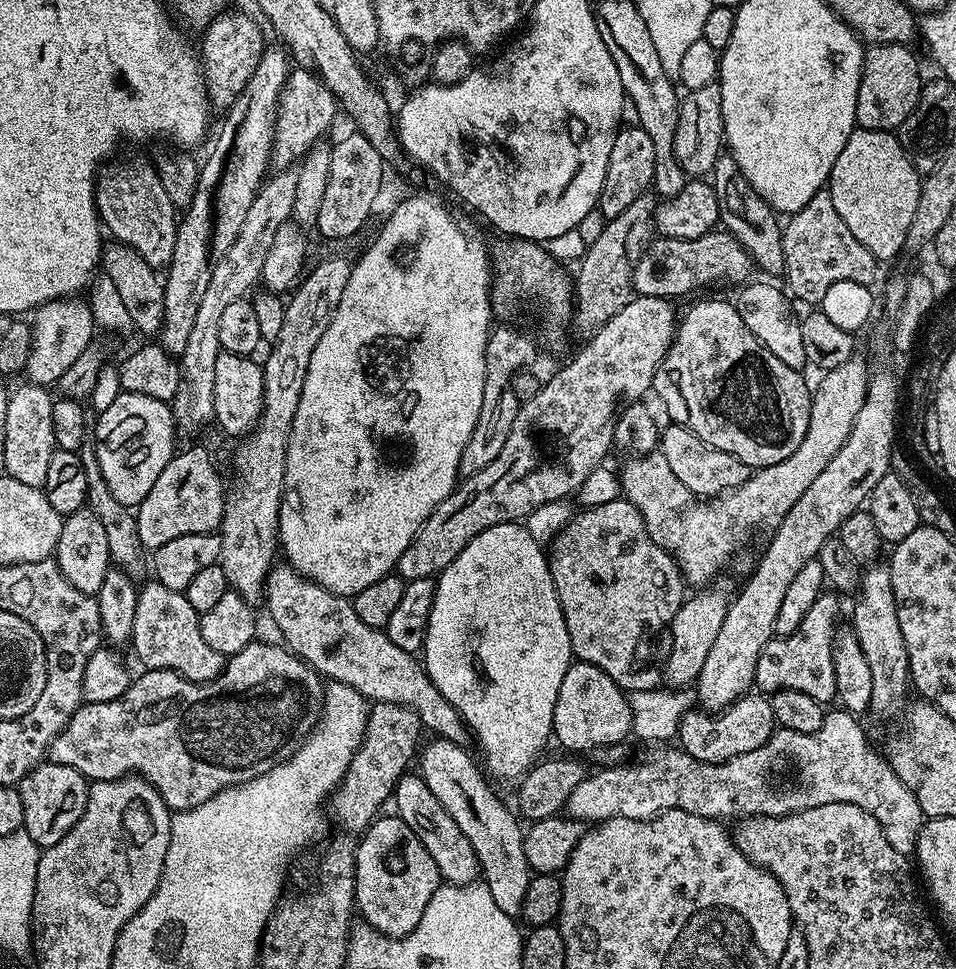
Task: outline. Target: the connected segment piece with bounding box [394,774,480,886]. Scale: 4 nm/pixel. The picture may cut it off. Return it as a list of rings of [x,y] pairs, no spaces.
[[[418,774],[401,776],[399,782],[396,783],[394,804],[395,800],[395,815],[399,816],[402,822],[406,822],[406,826],[410,826],[414,834],[418,834],[418,842],[426,846],[430,858],[434,858],[434,866],[438,866],[441,881],[445,884],[461,886],[477,883],[480,876],[480,863],[474,854],[474,846],[470,846],[466,834],[458,830],[458,822],[454,822],[450,814],[446,814],[446,806],[442,806],[442,802],[434,798],[430,786],[426,786],[422,777]]]

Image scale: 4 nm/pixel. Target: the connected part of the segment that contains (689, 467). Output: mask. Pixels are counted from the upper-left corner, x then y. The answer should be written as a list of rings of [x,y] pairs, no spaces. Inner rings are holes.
[[[671,422],[663,425],[658,451],[666,458],[670,470],[678,477],[678,482],[686,486],[686,490],[696,498],[711,498],[721,496],[724,492],[730,492],[742,486],[750,475],[750,469],[746,462],[742,462],[735,454],[726,454],[698,438],[688,428]]]

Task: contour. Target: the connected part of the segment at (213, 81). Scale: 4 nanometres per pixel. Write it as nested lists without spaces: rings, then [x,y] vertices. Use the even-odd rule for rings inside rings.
[[[225,10],[203,29],[204,56],[202,52],[202,71],[204,85],[208,87],[208,99],[213,109],[227,110],[242,94],[246,82],[261,67],[260,59],[264,56],[264,33],[251,15],[244,12]]]

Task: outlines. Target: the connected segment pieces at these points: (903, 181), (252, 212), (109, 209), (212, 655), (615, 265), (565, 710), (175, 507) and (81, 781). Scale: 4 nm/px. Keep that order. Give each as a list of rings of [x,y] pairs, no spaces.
[[[857,127],[850,134],[850,138],[846,138],[846,146],[842,146],[842,154],[838,154],[838,162],[834,162],[834,170],[828,175],[826,190],[834,202],[834,210],[838,210],[838,215],[842,218],[842,222],[846,222],[850,234],[854,234],[854,238],[858,238],[858,242],[862,242],[862,246],[866,246],[866,250],[870,250],[870,254],[874,254],[877,261],[884,262],[884,260],[894,259],[899,252],[903,253],[905,251],[906,234],[910,230],[910,222],[914,222],[914,209],[918,206],[921,179],[921,173],[917,172],[915,166],[912,165],[911,158],[893,133]]]
[[[280,170],[275,174],[277,176],[269,175],[265,179],[254,202],[250,202],[250,210],[246,210],[246,222],[242,222],[242,230],[238,230],[234,246],[230,246],[230,250],[218,258],[218,266],[214,266],[214,274],[210,274],[210,283],[202,298],[202,306],[198,306],[198,314],[194,317],[194,327],[186,342],[186,350],[178,357],[180,385],[170,407],[172,418],[181,433],[196,432],[203,424],[213,423],[214,365],[218,363],[222,351],[218,342],[218,321],[230,302],[245,299],[261,283],[262,262],[266,262],[266,254],[270,254],[274,234],[278,234],[278,226],[293,219],[294,194],[298,183],[296,172]]]
[[[136,160],[133,164],[116,164],[107,168],[96,177],[96,213],[103,227],[112,231],[113,241],[133,248],[152,268],[167,269],[174,254],[178,209],[166,195],[155,167]]]
[[[155,582],[139,589],[138,610],[134,613],[134,630],[130,648],[136,651],[145,669],[176,672],[190,682],[210,682],[224,671],[226,658],[213,650],[202,638],[200,613],[190,606],[183,592],[170,590]]]
[[[651,193],[635,196],[620,214],[605,223],[602,234],[586,253],[573,283],[572,322],[588,332],[595,331],[628,304],[633,295],[632,276],[636,261],[655,235],[655,197]]]
[[[576,660],[566,670],[566,678],[562,678],[562,686],[558,690],[558,702],[554,702],[554,722],[552,723],[552,735],[555,743],[560,743],[562,747],[569,748],[569,753],[592,752],[597,750],[607,750],[613,746],[623,745],[628,732],[633,731],[632,711],[628,705],[628,697],[623,688],[619,688],[598,666],[590,666],[586,662]]]
[[[188,448],[177,451],[172,461],[158,474],[150,494],[142,498],[135,509],[136,529],[141,545],[155,550],[182,534],[202,534],[216,532],[224,520],[226,484],[220,481],[220,472],[212,461],[212,456],[204,448]]]
[[[45,762],[39,764],[18,785],[22,794],[23,831],[40,849],[54,846],[76,825],[86,810],[90,782],[78,770],[70,766]]]

